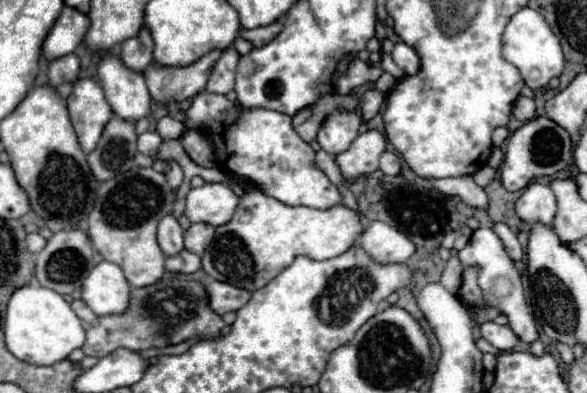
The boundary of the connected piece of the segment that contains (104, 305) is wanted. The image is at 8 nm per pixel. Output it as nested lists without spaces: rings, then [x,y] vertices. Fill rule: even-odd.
[[[102,261],[84,279],[82,301],[96,315],[124,313],[124,309],[128,307],[128,297],[130,285],[116,263]]]

